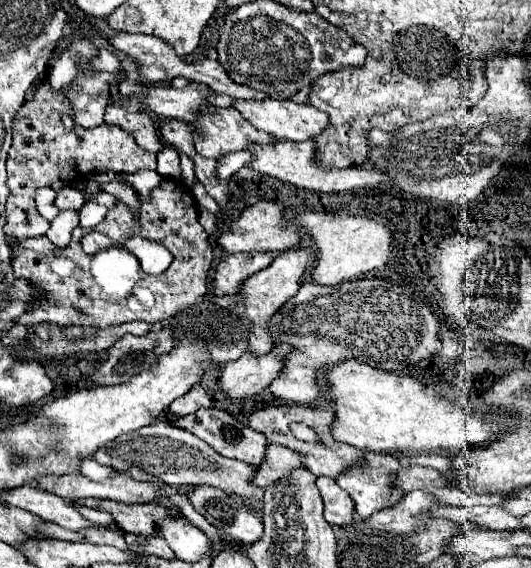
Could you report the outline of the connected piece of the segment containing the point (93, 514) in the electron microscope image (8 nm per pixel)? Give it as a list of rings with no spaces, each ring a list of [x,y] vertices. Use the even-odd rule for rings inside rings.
[[[69,499],[68,503],[73,506],[73,508],[77,509],[83,517],[98,526],[110,528],[114,525],[118,527],[117,523],[109,513],[87,508],[86,506],[79,506],[79,504],[77,504],[77,499]]]

